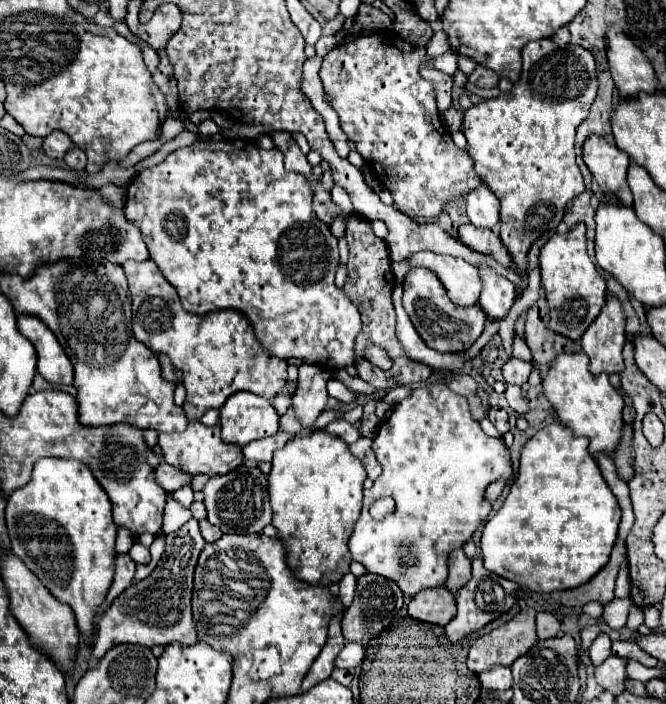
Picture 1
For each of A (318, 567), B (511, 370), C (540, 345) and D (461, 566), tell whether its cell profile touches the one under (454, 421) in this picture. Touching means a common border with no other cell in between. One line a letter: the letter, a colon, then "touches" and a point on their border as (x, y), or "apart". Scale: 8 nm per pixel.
A: touches (353, 526)
B: apart
C: apart
D: touches (447, 565)

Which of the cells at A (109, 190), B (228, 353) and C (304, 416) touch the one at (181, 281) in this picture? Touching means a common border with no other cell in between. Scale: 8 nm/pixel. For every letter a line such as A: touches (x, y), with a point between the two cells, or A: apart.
A: touches (124, 198)
B: touches (214, 310)
C: touches (320, 365)

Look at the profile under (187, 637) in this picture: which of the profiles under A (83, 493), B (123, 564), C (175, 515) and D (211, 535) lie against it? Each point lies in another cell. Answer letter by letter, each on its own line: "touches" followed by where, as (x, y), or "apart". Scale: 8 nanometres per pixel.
A: touches (95, 622)
B: touches (116, 598)
C: touches (178, 528)
D: touches (200, 532)

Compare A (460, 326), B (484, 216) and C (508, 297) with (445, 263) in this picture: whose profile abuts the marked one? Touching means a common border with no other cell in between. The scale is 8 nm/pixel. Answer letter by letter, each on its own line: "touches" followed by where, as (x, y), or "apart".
A: touches (443, 286)
B: apart
C: touches (482, 286)

